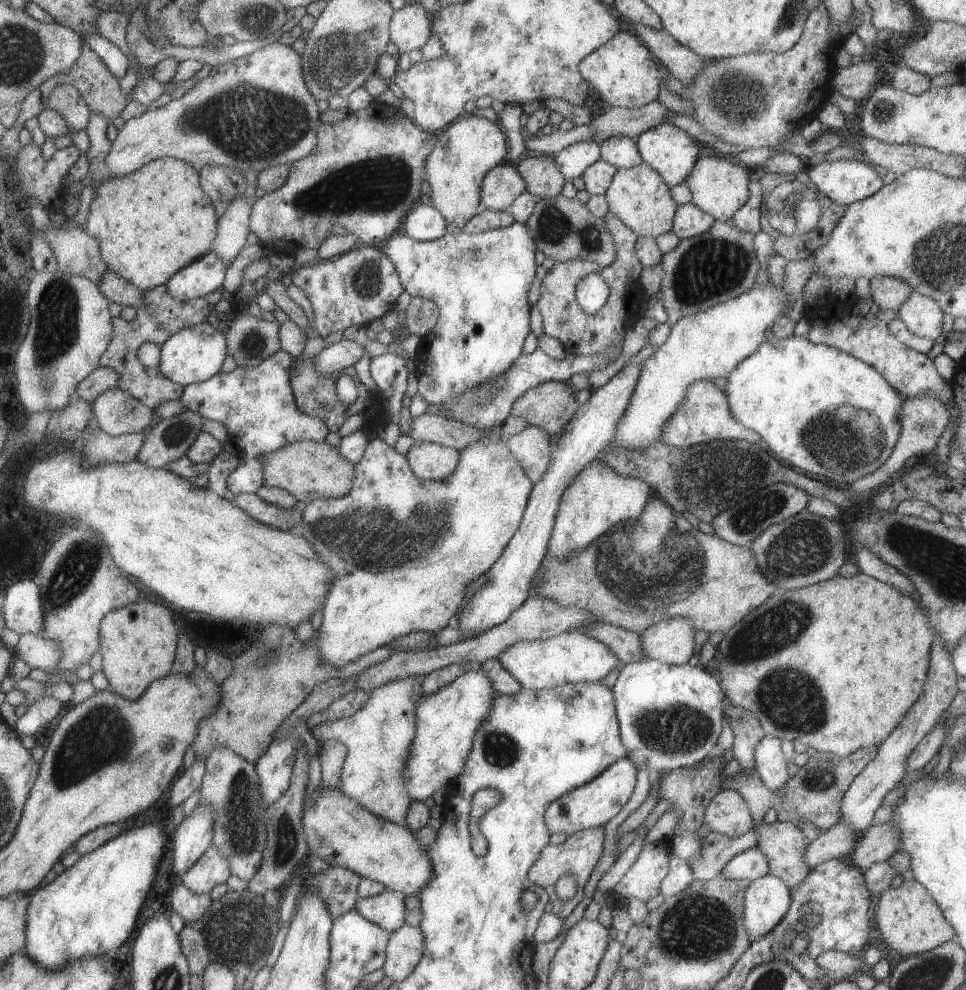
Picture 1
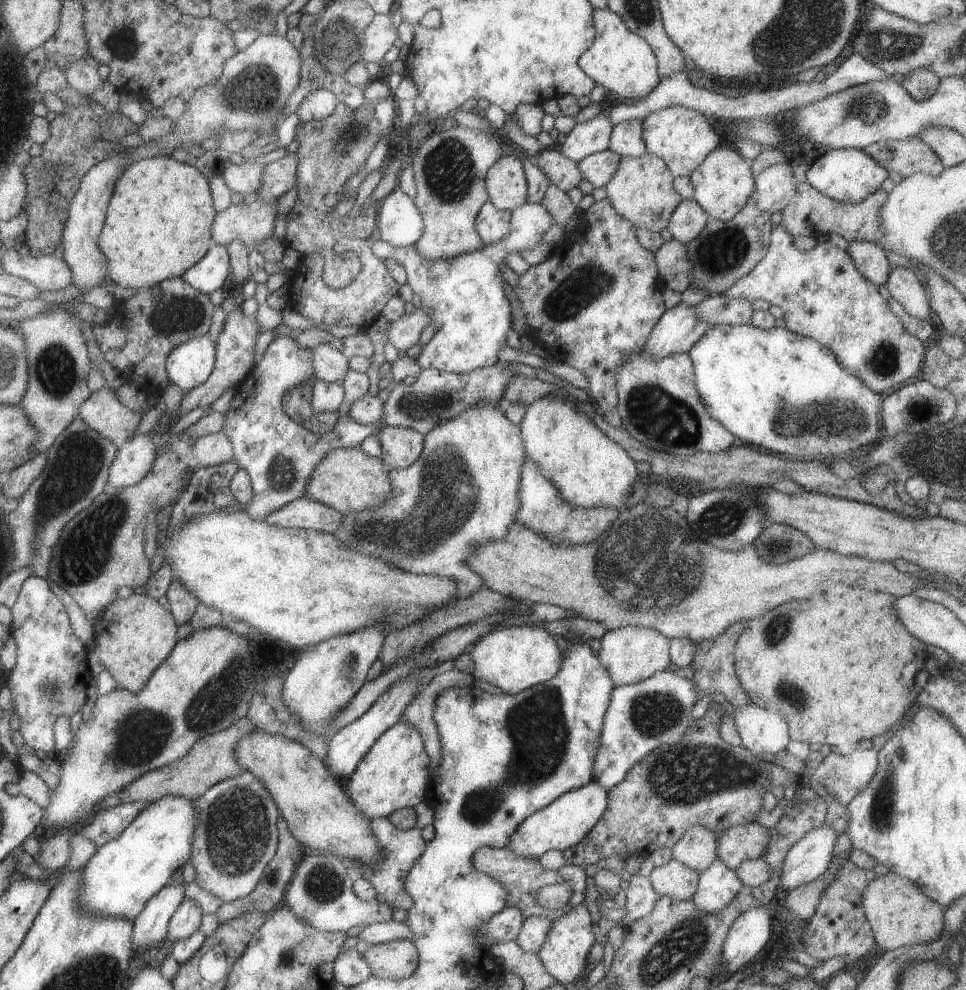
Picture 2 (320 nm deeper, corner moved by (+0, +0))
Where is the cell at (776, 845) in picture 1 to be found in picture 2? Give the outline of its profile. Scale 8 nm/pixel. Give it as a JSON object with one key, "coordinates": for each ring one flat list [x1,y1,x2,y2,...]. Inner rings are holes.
{"coordinates":[[760,824,733,825,717,833,716,856,734,870,747,859,761,858,767,841,767,829]]}

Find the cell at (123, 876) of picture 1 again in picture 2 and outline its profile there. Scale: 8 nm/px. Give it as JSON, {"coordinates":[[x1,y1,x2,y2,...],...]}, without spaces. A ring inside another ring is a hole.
{"coordinates":[[167,795,143,807,117,838,111,839,87,859,82,868,80,907,88,913,134,920,144,904,160,889,171,883,171,876,190,859,191,841,198,814,187,797]]}

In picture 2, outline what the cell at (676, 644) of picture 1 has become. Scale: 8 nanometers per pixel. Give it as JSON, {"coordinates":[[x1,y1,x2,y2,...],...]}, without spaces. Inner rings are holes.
{"coordinates":[[627,625,606,630,600,638,597,658,608,672,615,687,638,683,649,678,654,672,663,671,670,664,668,638,656,630]]}

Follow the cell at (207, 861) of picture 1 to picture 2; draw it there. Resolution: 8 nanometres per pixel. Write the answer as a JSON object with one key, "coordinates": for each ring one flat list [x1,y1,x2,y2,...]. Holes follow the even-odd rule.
{"coordinates":[[184,898,169,919,165,944,172,946,171,943,189,937,199,928,201,917,199,907]]}

